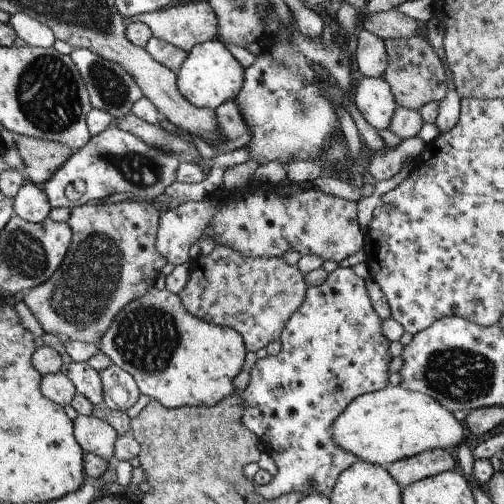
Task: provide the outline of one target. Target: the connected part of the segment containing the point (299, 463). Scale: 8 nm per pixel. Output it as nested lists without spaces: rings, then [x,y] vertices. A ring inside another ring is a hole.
[[[337,267],[333,272],[329,273],[327,279],[316,286],[308,286],[305,297],[301,305],[293,312],[293,315],[286,321],[286,324],[281,330],[278,342],[280,343],[280,350],[276,355],[268,354],[265,358],[257,359],[253,364],[247,387],[239,394],[244,401],[244,408],[242,409],[242,425],[247,428],[258,439],[262,450],[273,459],[277,467],[277,474],[272,476],[272,480],[267,485],[257,485],[256,492],[265,499],[275,499],[280,495],[289,493],[298,493],[299,495],[308,495],[312,492],[329,497],[333,486],[343,470],[349,469],[355,462],[358,462],[357,456],[342,450],[330,434],[330,427],[334,421],[341,415],[341,412],[353,401],[353,398],[362,396],[364,393],[371,393],[382,390],[388,386],[387,366],[391,360],[388,346],[389,342],[381,331],[382,321],[379,316],[375,314],[371,307],[371,302],[367,297],[364,280],[355,276],[349,267]]]

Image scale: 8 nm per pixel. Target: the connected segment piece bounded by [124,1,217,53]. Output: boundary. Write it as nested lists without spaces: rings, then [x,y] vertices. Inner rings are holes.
[[[194,1],[191,3],[170,4],[168,7],[149,12],[149,14],[141,14],[125,18],[124,21],[135,20],[135,22],[143,22],[154,38],[167,42],[180,50],[187,53],[195,44],[215,39],[217,31],[216,15],[210,10],[206,1]]]

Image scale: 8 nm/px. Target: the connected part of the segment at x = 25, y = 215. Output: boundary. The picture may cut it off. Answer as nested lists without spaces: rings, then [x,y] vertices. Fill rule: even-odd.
[[[25,181],[12,198],[12,212],[30,223],[38,223],[48,217],[51,206],[39,185]]]

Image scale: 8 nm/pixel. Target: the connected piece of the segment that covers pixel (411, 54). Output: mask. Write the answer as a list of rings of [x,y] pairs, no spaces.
[[[421,37],[387,38],[382,40],[387,58],[387,65],[382,79],[389,86],[389,91],[398,107],[418,110],[429,102],[439,102],[446,94],[446,68],[432,50],[426,39]]]

